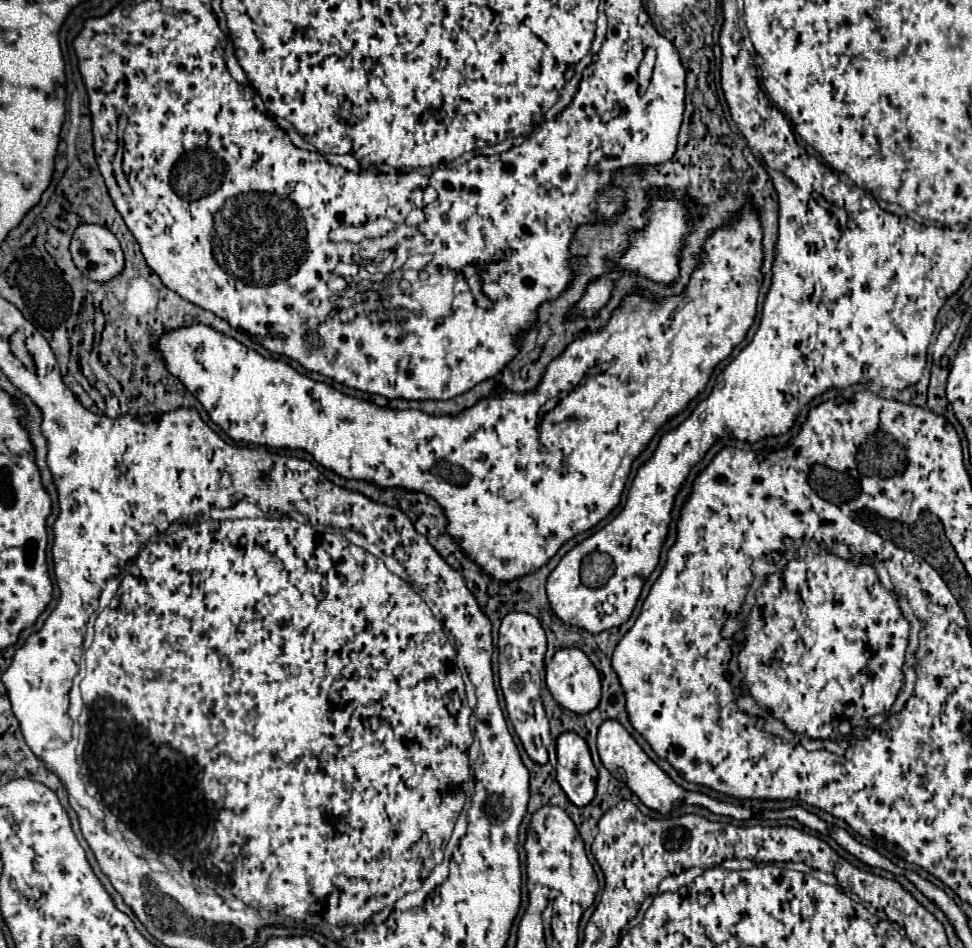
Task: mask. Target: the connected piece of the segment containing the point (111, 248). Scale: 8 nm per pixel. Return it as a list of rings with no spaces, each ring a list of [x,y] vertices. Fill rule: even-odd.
[[[98,224],[78,226],[70,252],[78,270],[94,282],[108,282],[124,270],[124,254],[118,238]]]

